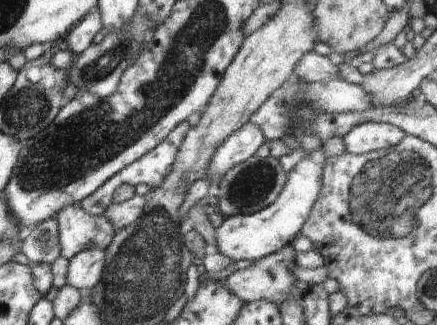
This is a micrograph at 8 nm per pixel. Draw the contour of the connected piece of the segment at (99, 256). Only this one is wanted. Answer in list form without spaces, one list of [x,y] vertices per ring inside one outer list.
[[[100,248],[82,250],[69,259],[66,284],[89,293],[101,279],[105,264],[105,251]]]

